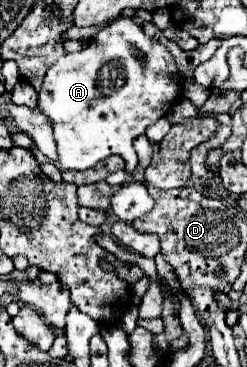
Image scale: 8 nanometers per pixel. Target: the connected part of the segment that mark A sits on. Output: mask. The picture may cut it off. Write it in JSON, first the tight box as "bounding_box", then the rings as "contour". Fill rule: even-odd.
{"bounding_box":[38,17,182,223],"contour":[[[118,17],[110,25],[98,31],[98,41],[90,41],[88,47],[84,47],[80,53],[66,53],[60,57],[46,73],[42,89],[38,93],[38,109],[50,119],[54,127],[54,137],[58,145],[58,167],[60,169],[88,169],[96,161],[106,159],[108,155],[120,155],[126,161],[126,181],[122,183],[122,189],[112,199],[112,211],[118,219],[132,223],[134,219],[146,215],[154,207],[154,199],[146,191],[143,184],[134,179],[134,169],[139,159],[132,147],[132,141],[142,135],[147,127],[156,123],[160,117],[164,117],[170,107],[180,99],[182,89],[182,75],[176,67],[176,61],[168,47],[158,43],[156,39],[150,39],[138,23],[134,23],[130,17]],[[134,49],[144,57],[144,61],[138,59]]]}

